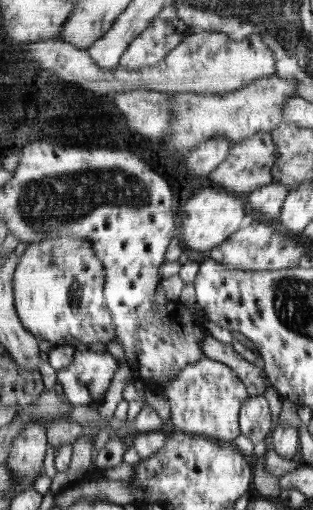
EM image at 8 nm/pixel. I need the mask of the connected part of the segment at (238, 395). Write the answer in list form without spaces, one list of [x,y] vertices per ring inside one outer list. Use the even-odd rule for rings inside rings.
[[[214,358],[185,365],[167,383],[164,390],[171,404],[171,421],[175,430],[191,435],[201,435],[218,441],[231,441],[241,434],[241,409],[249,391],[238,373]]]

